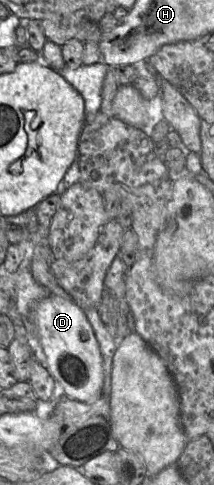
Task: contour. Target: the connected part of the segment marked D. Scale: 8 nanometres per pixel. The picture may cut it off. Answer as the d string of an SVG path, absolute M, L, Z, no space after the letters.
M48 294L36 304L32 323L45 355L46 369L61 384L64 394L79 401L98 397L103 386L102 356L84 310L71 298Z

